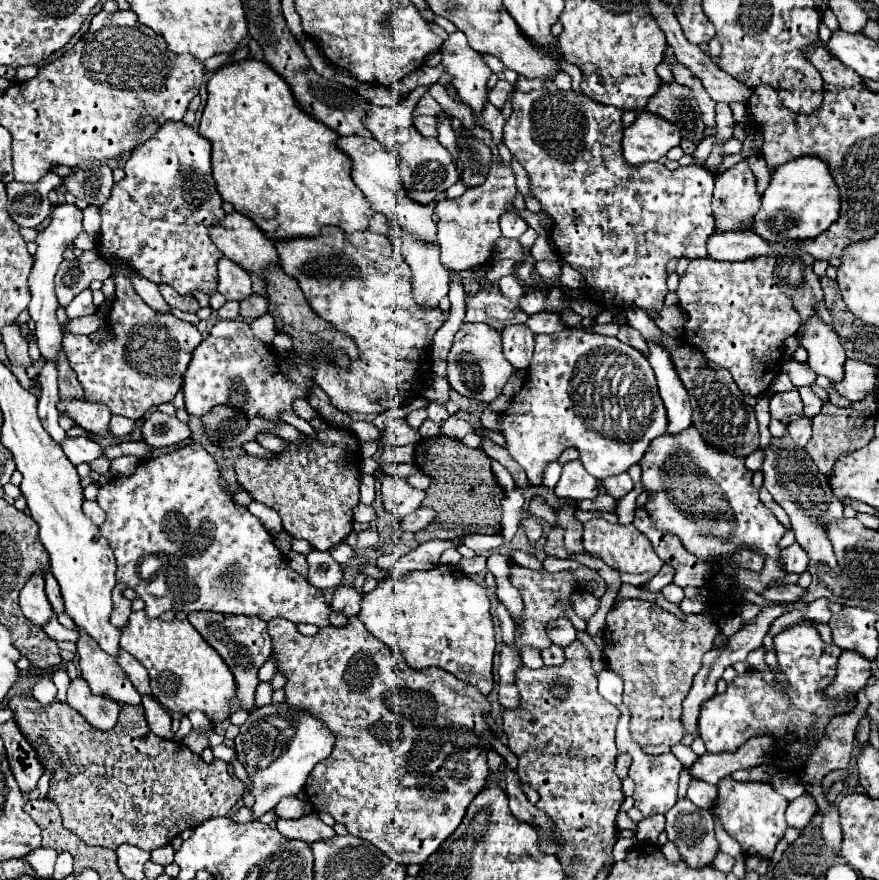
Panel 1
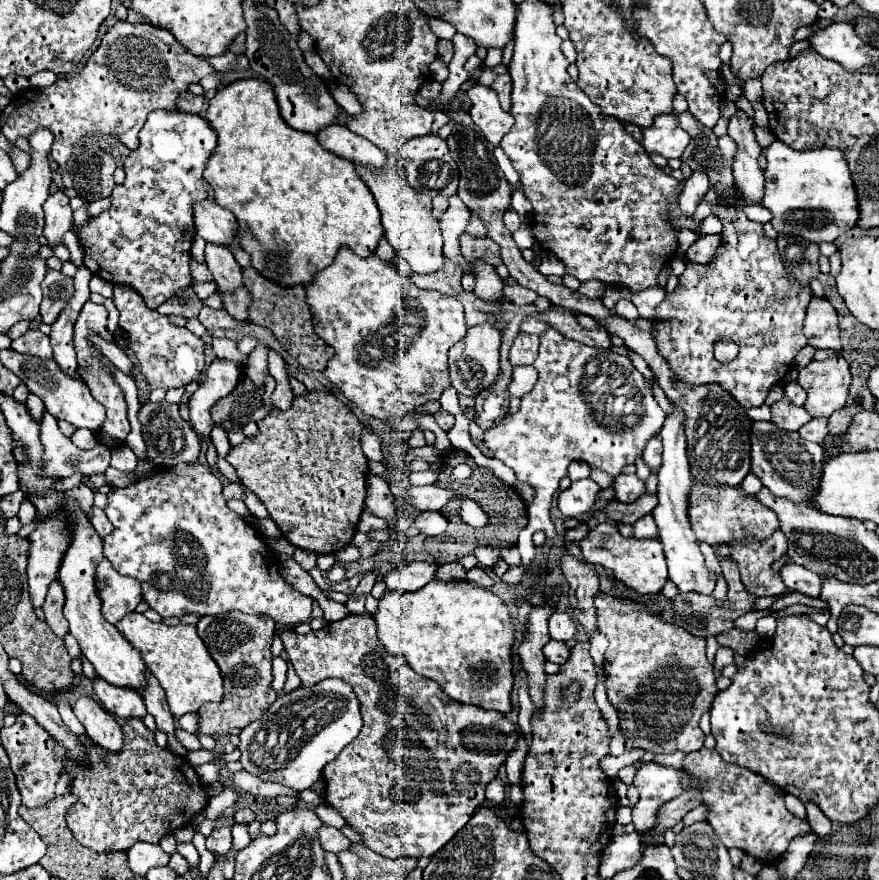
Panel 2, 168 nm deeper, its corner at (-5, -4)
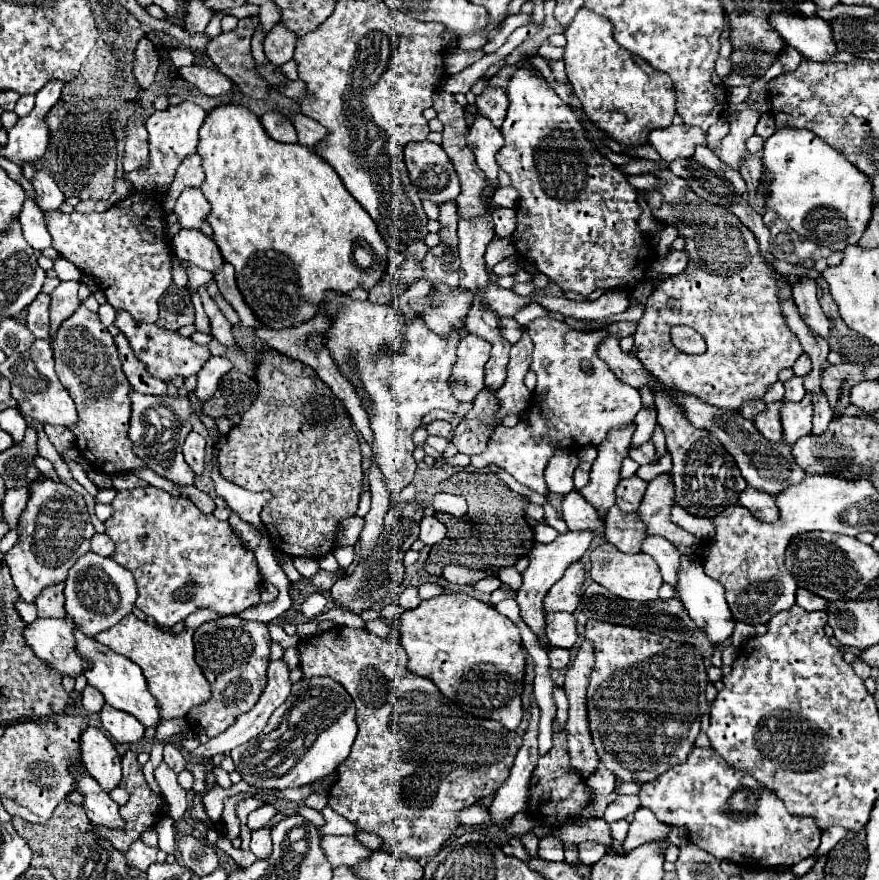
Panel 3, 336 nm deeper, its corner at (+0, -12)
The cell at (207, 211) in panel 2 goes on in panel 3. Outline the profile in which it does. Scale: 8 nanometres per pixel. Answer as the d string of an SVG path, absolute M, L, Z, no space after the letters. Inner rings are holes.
M188 188L178 196L173 212L182 228L200 230L202 224L208 222L210 204L198 188Z

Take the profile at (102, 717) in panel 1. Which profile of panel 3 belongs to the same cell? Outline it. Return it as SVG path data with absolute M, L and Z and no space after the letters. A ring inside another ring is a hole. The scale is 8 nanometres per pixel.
M86 728L80 736L80 758L86 770L96 778L104 792L110 792L118 786L120 772L120 754L116 752L112 740L98 728Z

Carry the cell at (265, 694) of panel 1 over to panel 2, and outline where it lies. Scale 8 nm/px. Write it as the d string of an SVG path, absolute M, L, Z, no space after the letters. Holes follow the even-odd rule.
M273 656L271 664L273 664L273 688L275 688L275 692L281 696L281 688L283 688L283 684L285 684L287 662L285 662L283 658L279 658L279 656Z

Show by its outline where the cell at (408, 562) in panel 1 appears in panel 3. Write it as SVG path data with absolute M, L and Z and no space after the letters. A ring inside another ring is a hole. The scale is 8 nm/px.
M406 586L404 592L402 592L402 596L400 596L400 606L402 606L404 610L408 610L408 608L416 608L418 604L420 604L418 588L414 588L414 586Z

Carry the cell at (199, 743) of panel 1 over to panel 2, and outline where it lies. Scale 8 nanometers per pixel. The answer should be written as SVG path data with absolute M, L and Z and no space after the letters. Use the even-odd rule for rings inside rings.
M225 612L217 616L203 616L197 624L197 632L221 670L225 690L219 704L203 704L199 708L199 734L221 738L227 730L245 728L257 720L277 700L277 694L271 688L271 642L275 634L275 620L269 620L269 616Z

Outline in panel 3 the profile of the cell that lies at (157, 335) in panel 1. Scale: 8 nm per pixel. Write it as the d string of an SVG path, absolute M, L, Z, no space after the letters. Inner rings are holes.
M124 310L116 312L114 326L124 332L126 340L130 342L130 346L132 346L132 350L136 354L136 358L144 364L144 368L150 372L150 376L160 378L162 382L170 382L176 376L182 376L182 378L194 376L194 374L200 372L200 368L204 366L204 362L210 358L208 346L198 346L190 338L184 338L178 332L172 332L172 330L164 330L164 328L160 328L156 324L136 322Z

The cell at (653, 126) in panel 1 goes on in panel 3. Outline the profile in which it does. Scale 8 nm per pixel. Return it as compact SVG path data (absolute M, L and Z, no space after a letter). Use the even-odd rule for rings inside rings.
M686 124L666 126L652 130L648 144L660 154L662 160L674 162L678 158L688 158L694 152L696 144L706 144L706 134L700 128L690 128Z

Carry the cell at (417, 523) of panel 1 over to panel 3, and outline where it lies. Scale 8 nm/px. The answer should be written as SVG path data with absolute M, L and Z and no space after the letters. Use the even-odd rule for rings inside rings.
M424 516L420 522L420 540L428 546L438 544L446 536L446 526L436 516Z

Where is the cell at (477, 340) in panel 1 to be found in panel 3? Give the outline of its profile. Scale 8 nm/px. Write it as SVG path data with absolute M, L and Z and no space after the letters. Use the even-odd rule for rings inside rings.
M466 334L456 352L456 362L450 372L452 396L460 402L472 402L484 388L484 366L488 362L488 342L476 334Z

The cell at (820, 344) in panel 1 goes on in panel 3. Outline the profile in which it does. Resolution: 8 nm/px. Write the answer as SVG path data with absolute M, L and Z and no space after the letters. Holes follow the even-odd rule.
M802 278L802 282L794 284L794 302L796 308L802 316L802 320L808 324L808 328L812 328L812 332L816 336L828 338L830 334L830 320L828 316L822 312L818 298L816 298L816 282Z

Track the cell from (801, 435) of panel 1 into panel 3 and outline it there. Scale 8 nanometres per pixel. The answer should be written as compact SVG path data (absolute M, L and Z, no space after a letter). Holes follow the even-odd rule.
M824 394L820 396L814 396L814 428L812 428L812 436L820 436L826 432L830 420L834 418L834 412L832 408L828 406L828 400Z

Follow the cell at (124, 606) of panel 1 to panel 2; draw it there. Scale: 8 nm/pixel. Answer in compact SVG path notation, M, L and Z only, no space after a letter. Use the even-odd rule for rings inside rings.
M109 560L97 564L97 592L101 596L101 612L111 624L119 622L127 612L133 612L141 602L139 580L121 576Z

